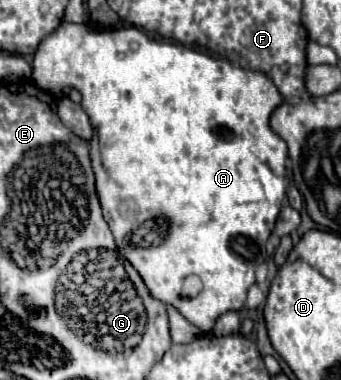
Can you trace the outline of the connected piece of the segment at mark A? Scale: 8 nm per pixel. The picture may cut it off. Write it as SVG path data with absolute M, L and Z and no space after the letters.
M63 21L43 43L39 45L33 59L33 83L55 95L61 93L63 87L75 87L81 95L81 107L91 119L93 131L97 133L99 148L91 148L90 159L95 173L95 186L103 217L115 237L119 253L135 267L135 271L145 281L153 299L173 305L189 323L199 327L201 331L211 331L213 323L219 315L227 311L239 311L245 305L247 289L255 283L255 269L267 261L265 243L273 231L275 219L285 201L285 159L287 145L281 137L277 137L269 127L269 117L277 105L281 105L281 95L273 81L259 73L231 65L225 59L213 59L205 53L187 49L179 43L161 43L149 39L137 27L121 27L119 31L93 31L87 25L67 23Z

